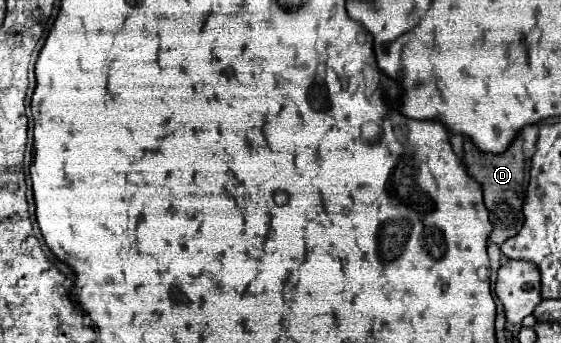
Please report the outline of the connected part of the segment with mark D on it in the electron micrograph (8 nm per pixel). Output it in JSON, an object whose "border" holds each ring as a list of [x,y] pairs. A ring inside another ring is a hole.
{"border":[[[517,135],[513,139],[513,145],[503,151],[501,155],[483,153],[475,147],[475,143],[465,137],[465,165],[473,179],[477,179],[483,187],[483,199],[485,207],[489,211],[489,219],[493,223],[493,231],[489,235],[491,243],[505,243],[509,237],[517,235],[517,231],[523,227],[523,175],[525,175],[525,155],[523,155],[523,135]]]}

